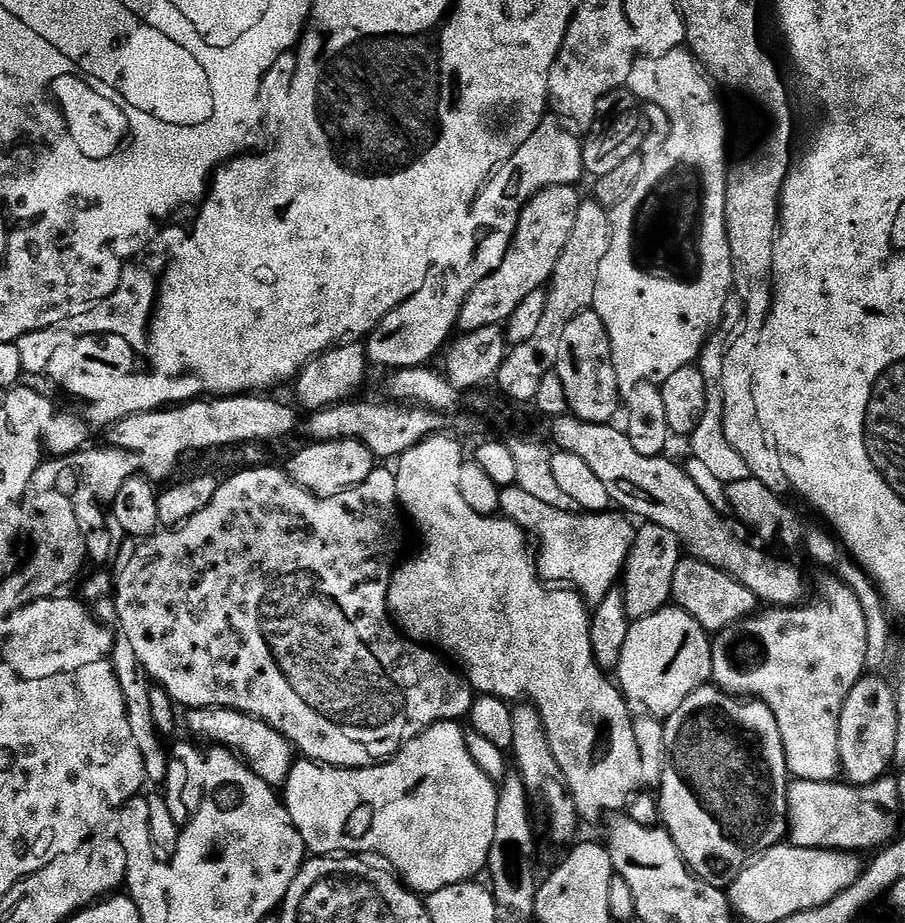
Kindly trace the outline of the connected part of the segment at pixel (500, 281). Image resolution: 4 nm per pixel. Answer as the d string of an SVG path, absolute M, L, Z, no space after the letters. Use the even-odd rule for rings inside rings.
M556 184L539 192L525 206L518 218L516 233L507 241L502 266L482 278L461 304L458 321L461 333L503 325L529 294L541 291L551 281L554 266L558 266L558 258L566 250L570 230L574 230L574 218L578 218L582 196L576 191L573 185Z

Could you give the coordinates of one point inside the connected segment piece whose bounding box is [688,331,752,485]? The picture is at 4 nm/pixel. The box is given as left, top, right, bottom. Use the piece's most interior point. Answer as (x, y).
(708, 443)

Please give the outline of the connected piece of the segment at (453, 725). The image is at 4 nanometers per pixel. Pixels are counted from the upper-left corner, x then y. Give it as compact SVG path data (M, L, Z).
M454 720L438 722L415 736L410 742L406 742L395 756L381 763L371 764L369 768L335 768L329 764L317 764L315 760L297 759L292 765L287 782L282 786L282 799L292 819L292 825L298 830L298 834L302 834L305 849L313 857L373 852L374 855L389 860L384 862L390 865L391 871L417 894L437 892L446 886L475 881L479 877L476 875L479 872L481 875L487 869L490 846L494 846L494 817L498 815L498 784L483 773L471 758L466 746L465 729L460 729L460 726Z

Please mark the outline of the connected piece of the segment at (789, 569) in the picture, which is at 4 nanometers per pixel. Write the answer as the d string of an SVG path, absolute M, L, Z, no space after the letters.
M565 414L555 417L549 424L552 424L548 428L552 435L551 443L559 451L578 454L578 458L582 458L582 462L598 474L602 486L606 486L606 494L610 494L617 509L670 530L670 534L679 538L691 559L701 560L714 566L714 570L730 574L730 578L734 578L734 582L742 582L742 586L746 586L761 605L794 608L809 599L808 580L803 570L795 568L788 560L771 556L768 553L771 551L765 550L759 543L743 540L736 533L737 525L723 511L716 509L687 476L685 469L668 460L667 455L638 454L627 431L623 427L616 428L615 423L591 424Z

